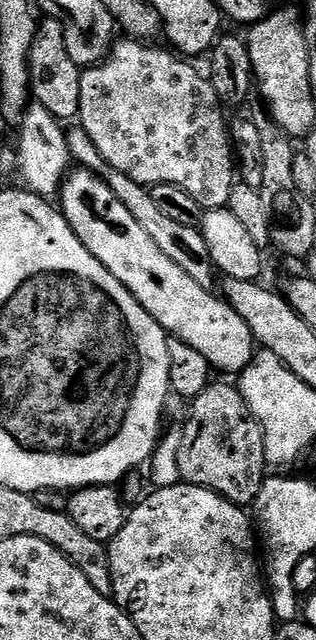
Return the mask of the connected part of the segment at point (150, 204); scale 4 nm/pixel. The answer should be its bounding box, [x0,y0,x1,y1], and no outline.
[67,127,219,290]

